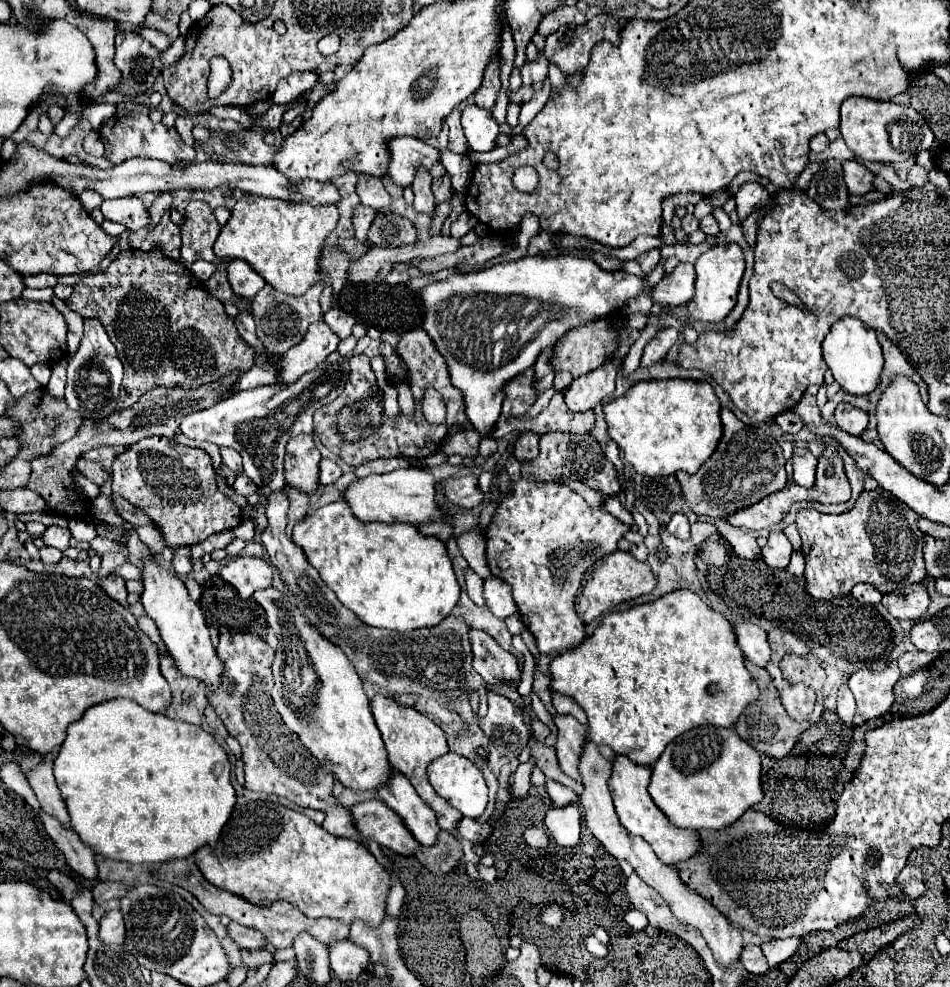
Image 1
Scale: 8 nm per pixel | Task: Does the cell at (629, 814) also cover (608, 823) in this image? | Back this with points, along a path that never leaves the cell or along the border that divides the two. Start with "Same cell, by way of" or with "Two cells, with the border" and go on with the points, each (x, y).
Two cells, with the border (608, 782), (620, 824), (630, 834), (643, 838), (648, 842), (654, 854), (664, 864), (674, 865)

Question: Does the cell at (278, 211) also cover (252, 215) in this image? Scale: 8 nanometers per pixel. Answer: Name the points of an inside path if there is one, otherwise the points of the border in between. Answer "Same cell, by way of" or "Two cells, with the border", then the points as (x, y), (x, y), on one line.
Same cell, by way of (265, 215)

